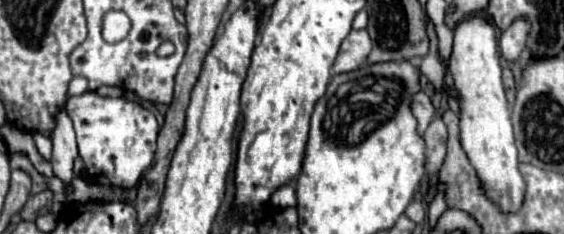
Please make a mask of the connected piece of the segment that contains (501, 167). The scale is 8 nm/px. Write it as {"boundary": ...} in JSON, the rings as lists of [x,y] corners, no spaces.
{"boundary":[[[469,18],[453,32],[453,54],[449,70],[455,80],[459,98],[459,138],[471,166],[475,168],[485,196],[503,212],[517,212],[525,196],[525,180],[519,172],[517,146],[513,138],[511,116],[505,88],[501,82],[501,64],[497,48],[497,28],[483,18]]]}

